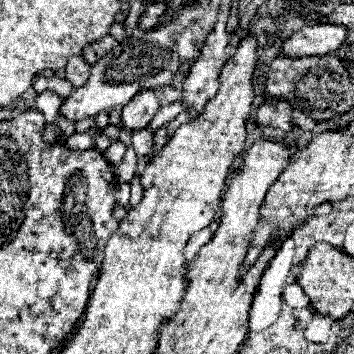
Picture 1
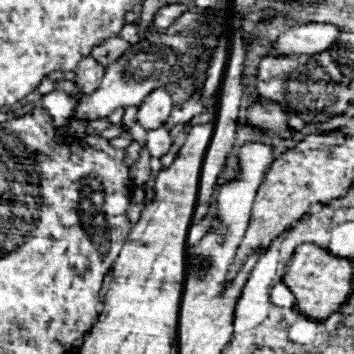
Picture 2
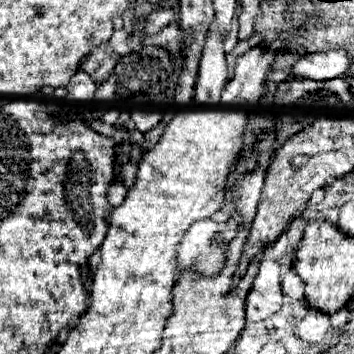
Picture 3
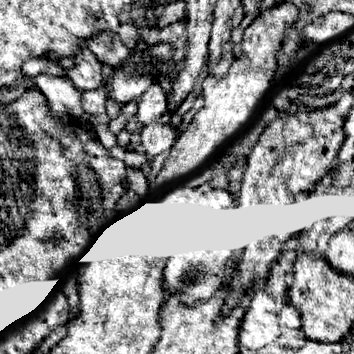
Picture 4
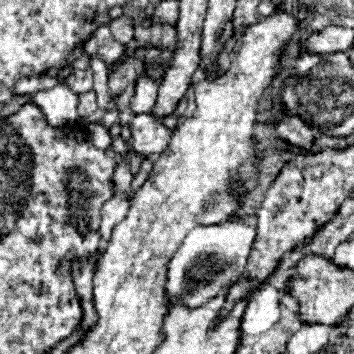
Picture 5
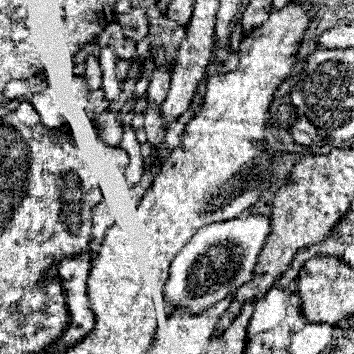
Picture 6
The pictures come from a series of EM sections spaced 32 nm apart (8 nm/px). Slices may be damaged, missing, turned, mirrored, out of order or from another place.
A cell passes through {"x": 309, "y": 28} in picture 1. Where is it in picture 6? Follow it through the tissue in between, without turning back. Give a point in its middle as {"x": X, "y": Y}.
{"x": 341, "y": 37}

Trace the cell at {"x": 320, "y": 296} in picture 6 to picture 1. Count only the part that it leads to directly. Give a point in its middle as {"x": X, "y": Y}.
{"x": 334, "y": 281}

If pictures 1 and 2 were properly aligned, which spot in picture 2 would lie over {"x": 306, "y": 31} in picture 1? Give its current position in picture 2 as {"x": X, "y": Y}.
{"x": 294, "y": 29}

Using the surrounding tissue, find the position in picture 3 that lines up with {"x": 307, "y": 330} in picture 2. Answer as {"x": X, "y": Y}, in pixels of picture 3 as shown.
{"x": 319, "y": 324}

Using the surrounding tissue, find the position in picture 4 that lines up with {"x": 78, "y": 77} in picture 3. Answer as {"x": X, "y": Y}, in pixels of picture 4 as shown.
{"x": 83, "y": 54}

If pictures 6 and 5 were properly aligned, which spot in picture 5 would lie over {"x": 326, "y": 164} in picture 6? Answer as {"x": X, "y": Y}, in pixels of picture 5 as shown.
{"x": 319, "y": 167}

